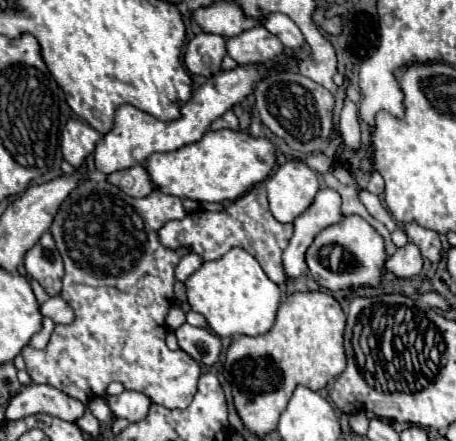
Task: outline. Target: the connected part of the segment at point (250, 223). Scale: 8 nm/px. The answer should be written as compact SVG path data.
M255 185L245 195L241 195L237 201L227 205L221 211L191 211L181 221L167 221L159 229L159 241L167 249L179 249L187 247L189 251L197 253L199 257L207 259L219 259L223 257L231 247L241 247L247 253L251 253L267 277L275 281L281 289L285 289L285 273L283 273L283 249L287 247L287 241L291 239L293 223L281 223L271 217L271 211L267 207L267 195L261 185Z

